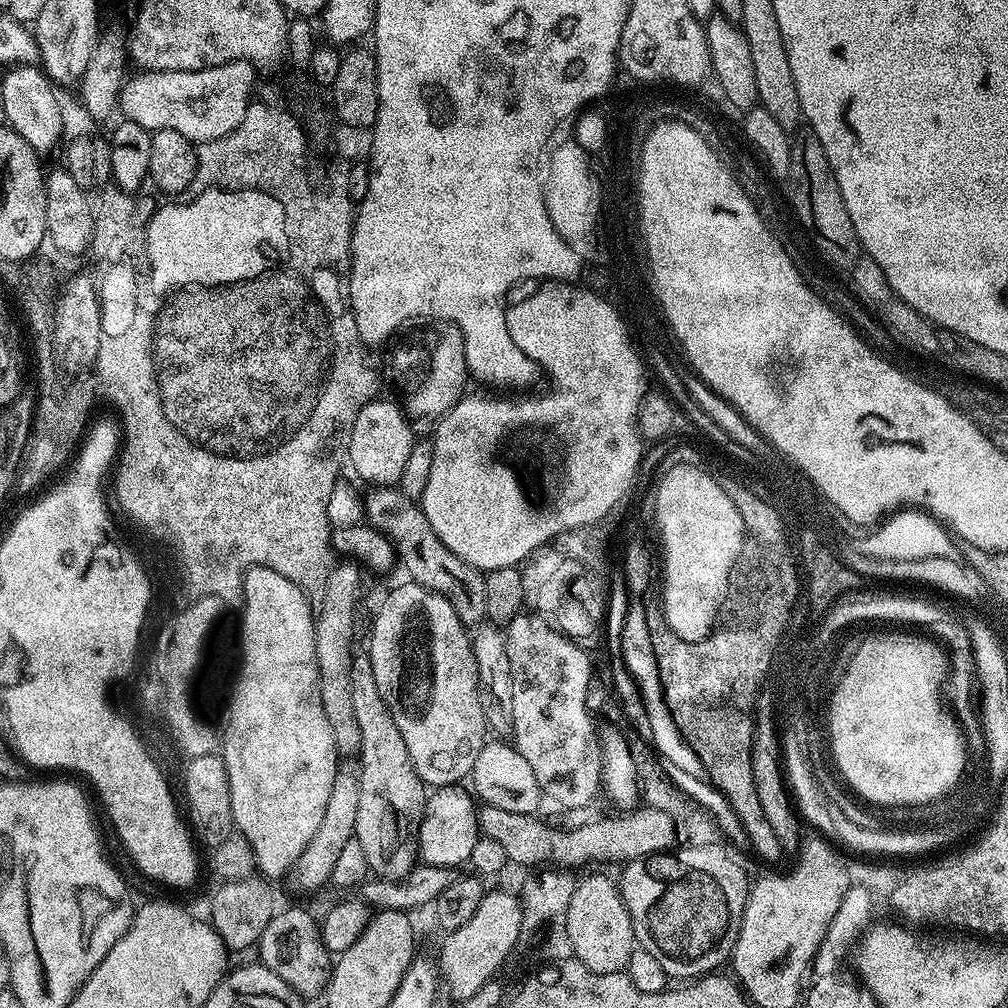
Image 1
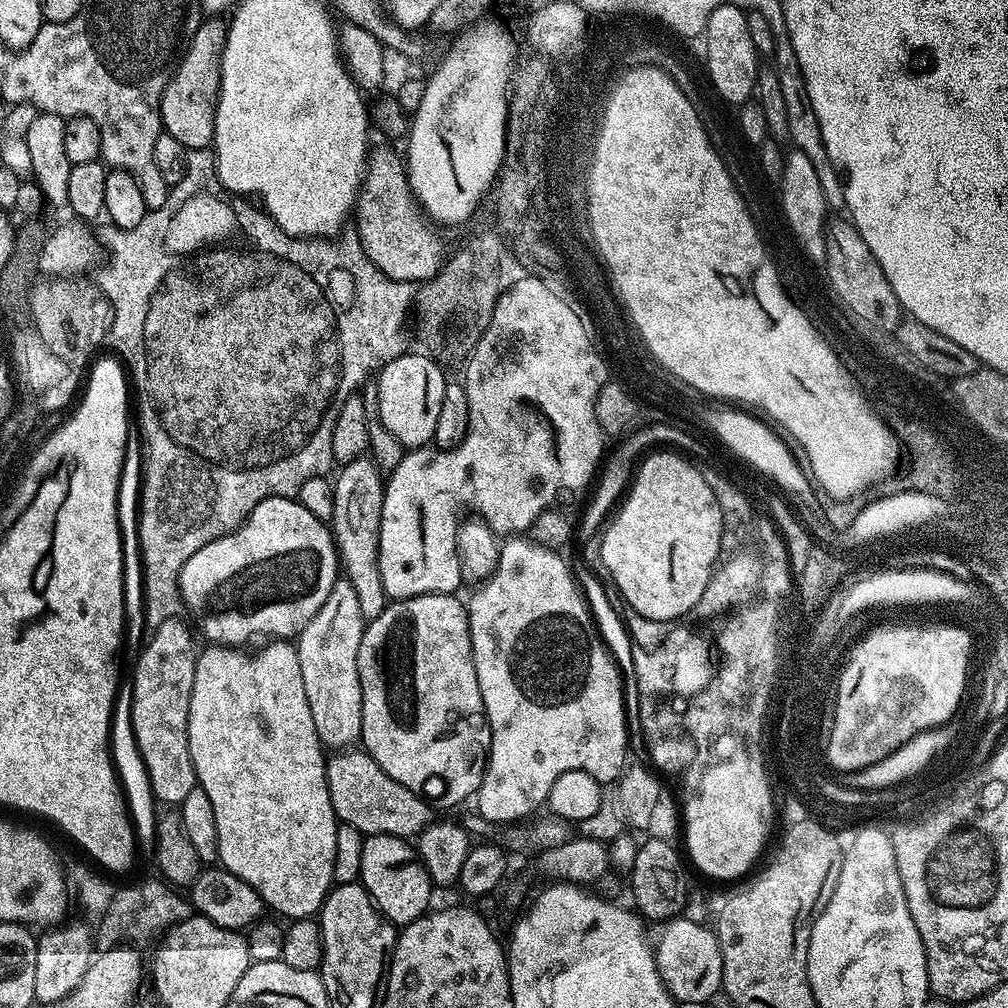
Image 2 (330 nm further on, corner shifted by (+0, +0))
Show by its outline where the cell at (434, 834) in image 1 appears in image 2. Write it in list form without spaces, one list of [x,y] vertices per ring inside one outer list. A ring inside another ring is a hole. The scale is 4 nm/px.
[[[365,836],[362,846],[362,870],[359,883],[371,894],[376,908],[393,925],[403,926],[414,922],[429,911],[434,885],[428,872],[418,859],[418,852],[403,836]]]

